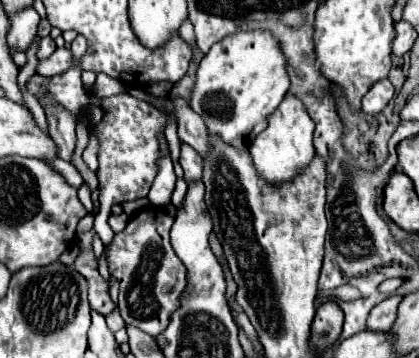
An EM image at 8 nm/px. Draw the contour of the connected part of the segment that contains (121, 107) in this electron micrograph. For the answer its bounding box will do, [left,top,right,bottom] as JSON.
[26,64,166,244]

